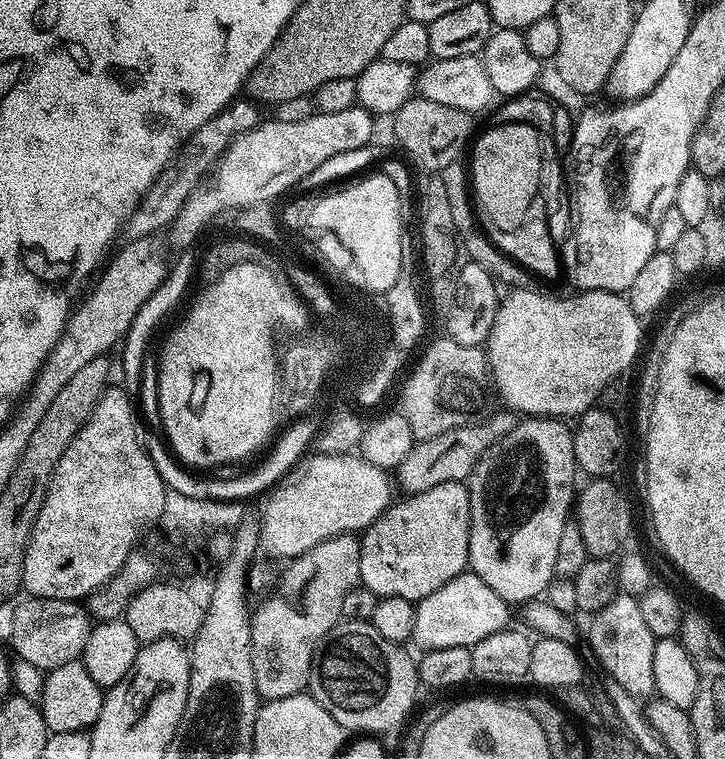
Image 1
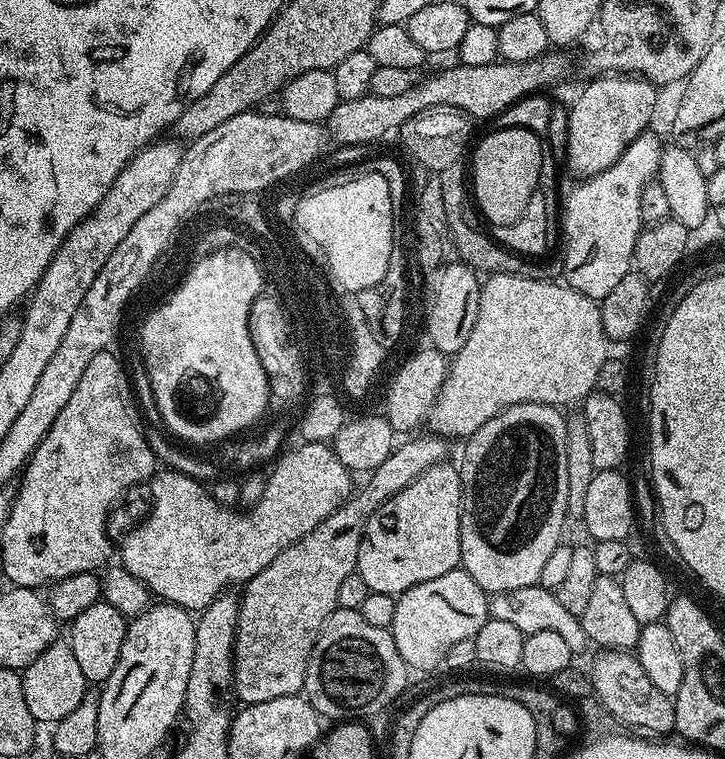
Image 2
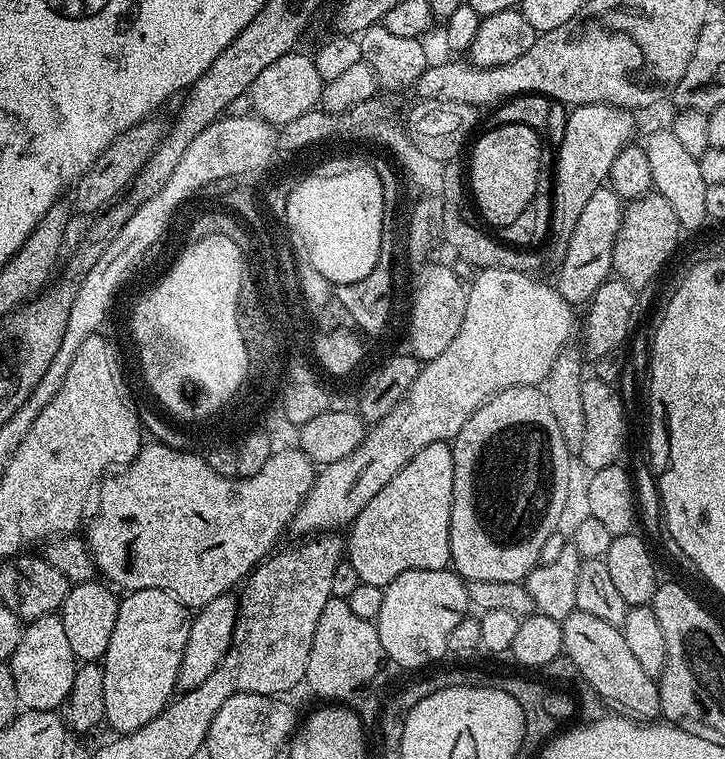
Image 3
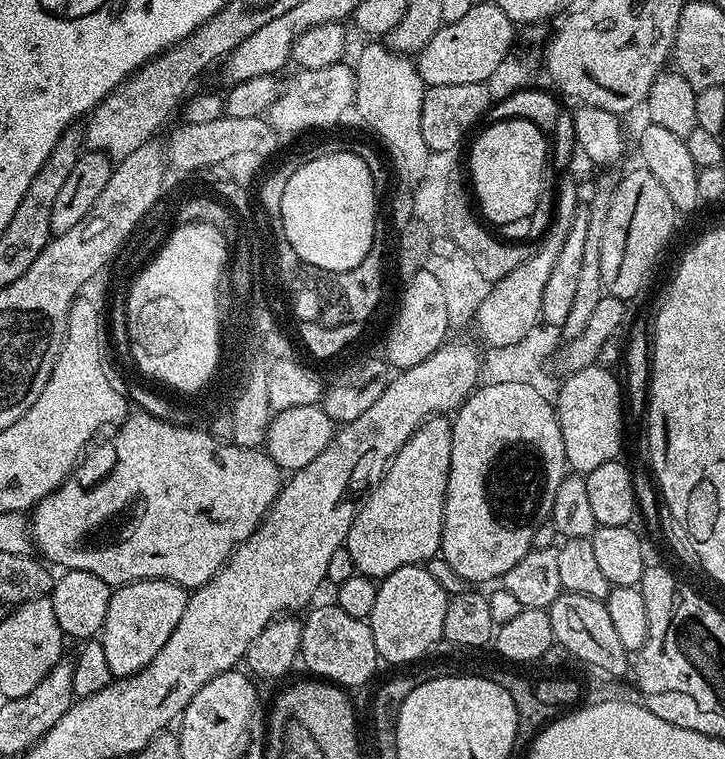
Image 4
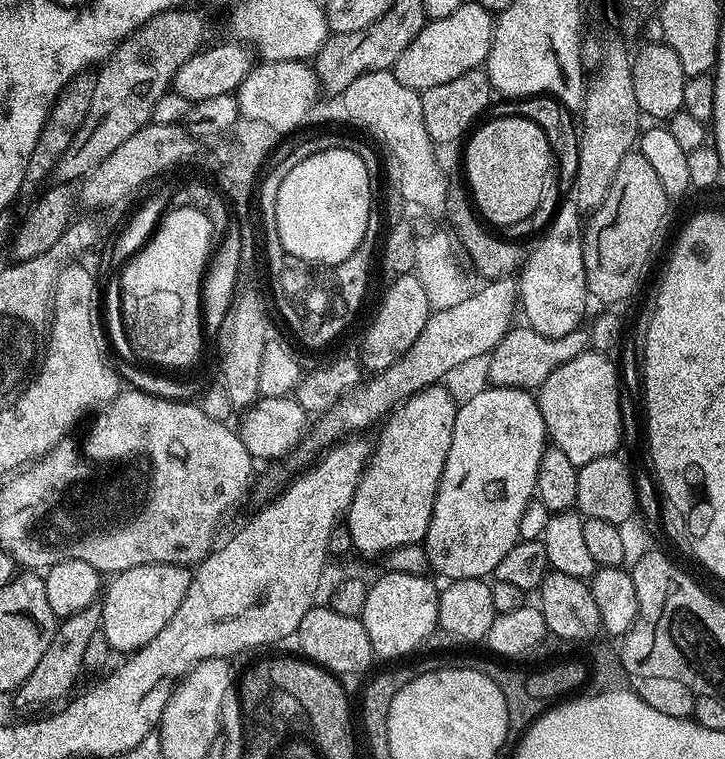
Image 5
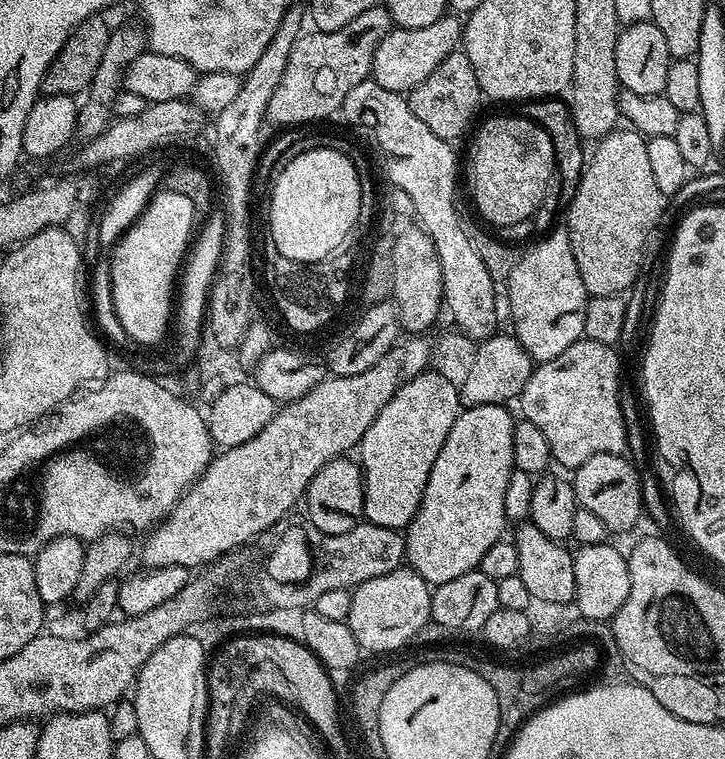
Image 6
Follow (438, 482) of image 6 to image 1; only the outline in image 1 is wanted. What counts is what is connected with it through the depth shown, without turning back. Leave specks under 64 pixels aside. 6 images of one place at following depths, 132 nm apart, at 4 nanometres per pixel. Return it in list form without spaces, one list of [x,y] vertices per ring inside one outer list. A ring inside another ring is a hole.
[[[563,419],[521,421],[484,451],[466,481],[470,494],[470,571],[509,606],[543,597],[557,575],[558,542],[574,508],[578,477],[573,429],[567,428]]]

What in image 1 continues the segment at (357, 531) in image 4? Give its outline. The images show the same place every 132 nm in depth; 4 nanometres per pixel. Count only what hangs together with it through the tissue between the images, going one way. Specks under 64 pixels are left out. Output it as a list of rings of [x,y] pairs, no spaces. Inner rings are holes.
[[[442,482],[442,486],[430,486],[430,490],[414,492],[400,499],[404,500],[389,503],[388,509],[359,537],[360,584],[378,598],[397,596],[419,602],[434,594],[438,586],[446,586],[446,582],[461,576],[469,567],[470,494],[467,483]]]

